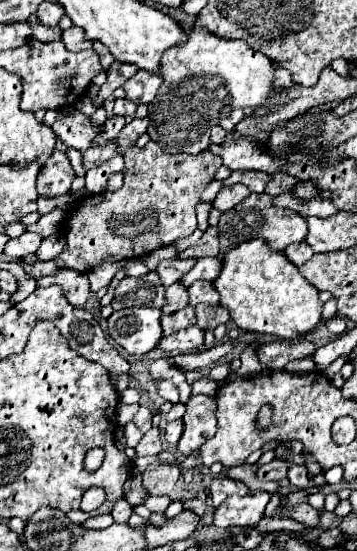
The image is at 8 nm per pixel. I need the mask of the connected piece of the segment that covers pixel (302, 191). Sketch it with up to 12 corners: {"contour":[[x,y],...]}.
{"contour":[[300,182],[294,188],[298,198],[312,196],[330,198],[328,192],[318,192],[312,182]]}

